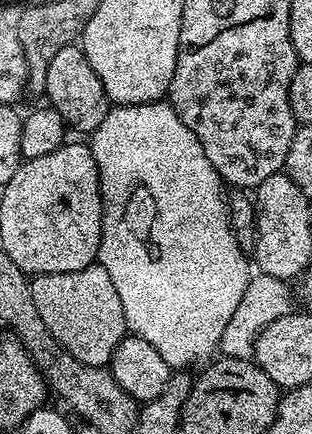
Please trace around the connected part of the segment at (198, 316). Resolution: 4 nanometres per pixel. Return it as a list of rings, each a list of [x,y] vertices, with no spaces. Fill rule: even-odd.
[[[166,101],[111,106],[104,121],[100,121],[98,128],[89,136],[88,145],[92,149],[92,157],[96,157],[98,184],[102,190],[102,228],[96,263],[97,266],[105,269],[108,277],[112,277],[112,285],[116,285],[116,293],[120,293],[120,305],[124,305],[127,328],[144,341],[148,341],[148,345],[159,348],[164,361],[171,369],[186,369],[189,363],[201,364],[209,360],[218,351],[220,337],[232,313],[236,313],[236,305],[240,305],[240,297],[244,297],[244,289],[248,289],[252,278],[251,260],[236,241],[234,230],[230,227],[228,195],[216,169],[212,169],[212,161],[204,157],[204,149],[196,135],[192,133],[192,129],[188,129],[188,125],[180,121],[176,109],[172,109]]]

